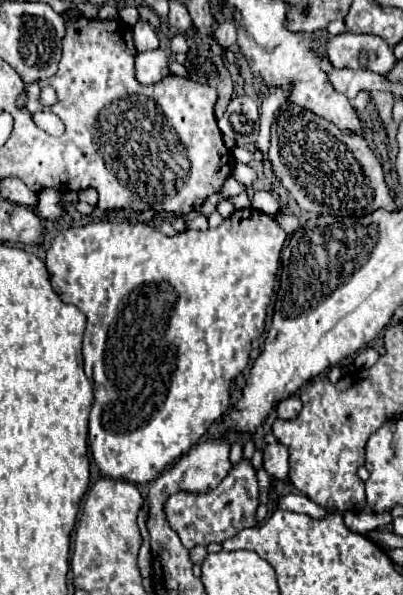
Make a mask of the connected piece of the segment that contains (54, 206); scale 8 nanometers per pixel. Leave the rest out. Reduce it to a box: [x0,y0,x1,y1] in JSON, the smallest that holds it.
[33,188,65,222]

